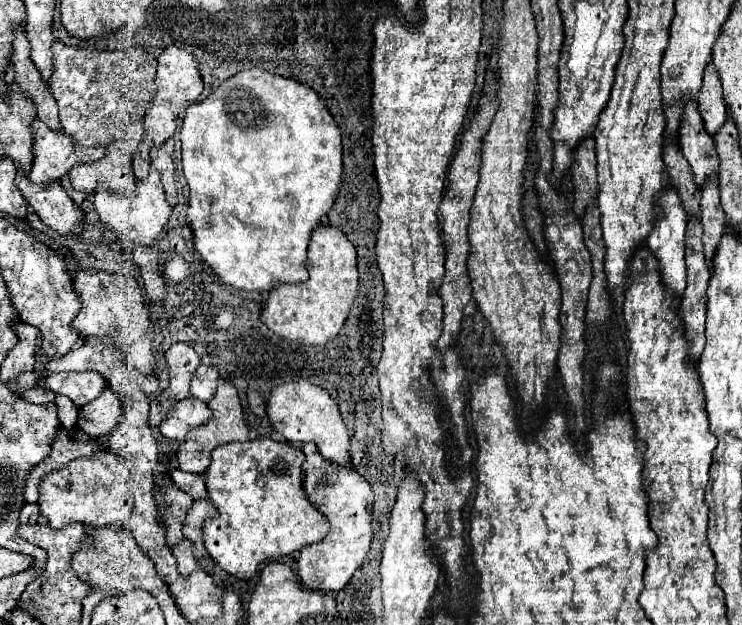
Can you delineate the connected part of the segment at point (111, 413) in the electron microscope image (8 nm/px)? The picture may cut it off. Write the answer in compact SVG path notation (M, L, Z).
M104 390L102 396L78 410L76 428L80 428L92 438L108 434L118 424L118 416L122 414L120 404L120 398L112 390Z

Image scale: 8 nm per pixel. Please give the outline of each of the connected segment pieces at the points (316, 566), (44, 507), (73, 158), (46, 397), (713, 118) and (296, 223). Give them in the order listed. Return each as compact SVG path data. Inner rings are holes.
M304 444L306 462L304 470L304 490L308 500L330 520L330 532L324 540L302 548L298 558L298 574L306 588L322 590L322 592L338 592L342 590L352 574L362 566L370 542L372 542L372 514L370 504L374 502L372 488L366 478L362 478L356 470L332 464L324 460L316 448L316 444Z
M102 448L100 452L96 452L94 458L88 456L88 458L72 460L68 462L68 466L46 474L44 480L38 484L38 490L40 490L40 498L38 498L40 512L50 520L52 528L62 528L72 522L80 522L92 528L108 526L108 524L126 526L128 516L132 514L132 498L128 492L128 464L122 456L116 456L110 448Z
M44 122L32 124L34 132L34 166L30 180L48 186L50 182L60 182L62 176L70 174L76 164L90 164L102 160L106 148L86 148L64 132L52 132Z
M36 386L36 388L28 390L28 392L24 392L22 398L28 400L28 402L54 402L54 392L46 390L42 386Z
M708 62L708 68L704 70L698 106L700 106L700 114L702 114L706 130L714 136L726 120L726 102L724 102L724 96L722 96L720 78L718 78L712 62Z
M250 68L250 70L238 72L236 76L230 76L228 80L224 80L224 84L220 84L206 100L188 106L180 138L182 138L182 170L190 186L190 208L188 208L186 222L192 228L196 250L206 260L206 264L214 270L214 274L218 274L224 284L230 284L234 288L248 290L248 292L250 290L268 292L276 282L296 284L296 282L306 280L308 272L304 268L304 262L306 262L306 246L308 246L310 234L320 224L322 216L326 216L326 212L332 208L338 188L340 188L340 178L342 178L340 128L334 122L332 114L328 112L324 100L312 88L296 80L288 80L288 78L264 72L262 68Z

